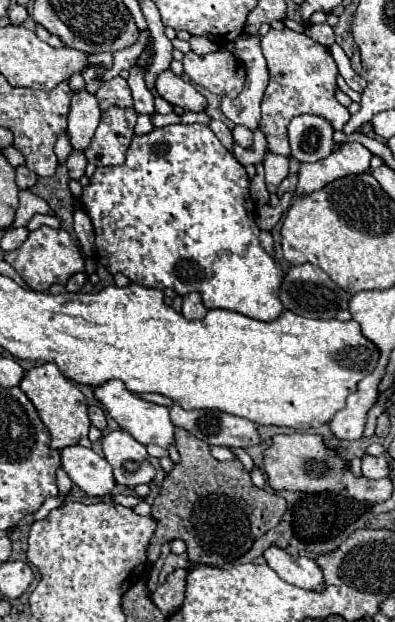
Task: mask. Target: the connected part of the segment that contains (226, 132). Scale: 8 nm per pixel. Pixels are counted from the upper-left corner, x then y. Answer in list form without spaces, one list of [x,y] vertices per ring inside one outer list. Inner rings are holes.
[[[211,120],[207,126],[209,126],[209,128],[215,132],[215,136],[223,142],[223,146],[227,146],[229,150],[233,150],[233,136],[231,136],[231,130],[229,130],[223,122]]]

